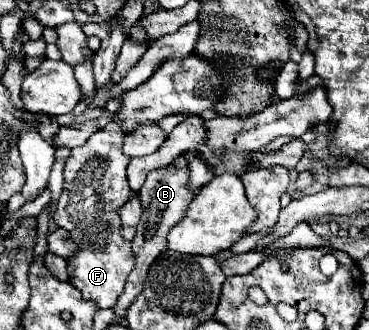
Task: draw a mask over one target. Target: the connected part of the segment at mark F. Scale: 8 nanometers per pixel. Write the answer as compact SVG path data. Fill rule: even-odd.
M109 123L105 129L93 133L85 145L71 149L71 157L65 163L63 193L53 213L55 223L67 229L73 239L81 243L81 253L77 253L73 261L67 261L69 283L75 285L85 299L97 301L101 309L115 307L125 289L127 277L135 267L131 243L121 237L121 221L117 215L131 191L125 173L129 157L121 151L123 137L121 123Z

